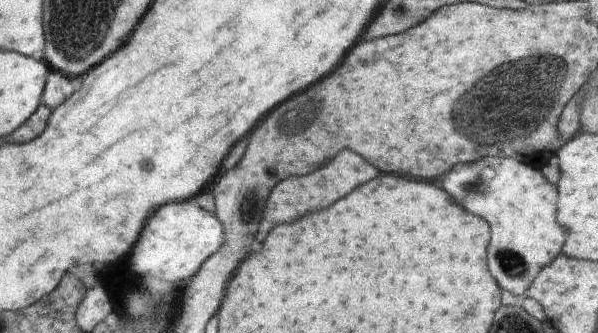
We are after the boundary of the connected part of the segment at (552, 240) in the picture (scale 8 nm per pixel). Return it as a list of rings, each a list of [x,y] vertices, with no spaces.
[[[487,156],[475,163],[454,165],[441,183],[465,209],[491,221],[491,273],[503,291],[519,297],[535,275],[561,253],[565,241],[555,235],[557,189],[539,171],[515,158]]]

